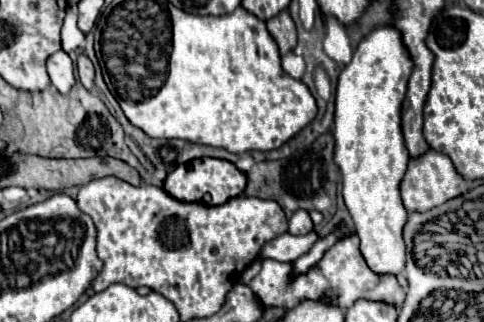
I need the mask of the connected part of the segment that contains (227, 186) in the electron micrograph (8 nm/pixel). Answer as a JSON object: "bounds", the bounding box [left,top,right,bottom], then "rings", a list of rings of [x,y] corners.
{"bounds":[163,157,245,205],"rings":[[[205,157],[205,159],[193,159],[189,163],[183,163],[179,167],[175,167],[165,183],[163,183],[163,189],[183,201],[183,203],[203,203],[203,205],[223,205],[225,201],[233,199],[233,197],[239,197],[245,189],[245,173],[241,173],[233,163],[229,161],[223,161],[223,159],[211,159],[211,157]]]}

